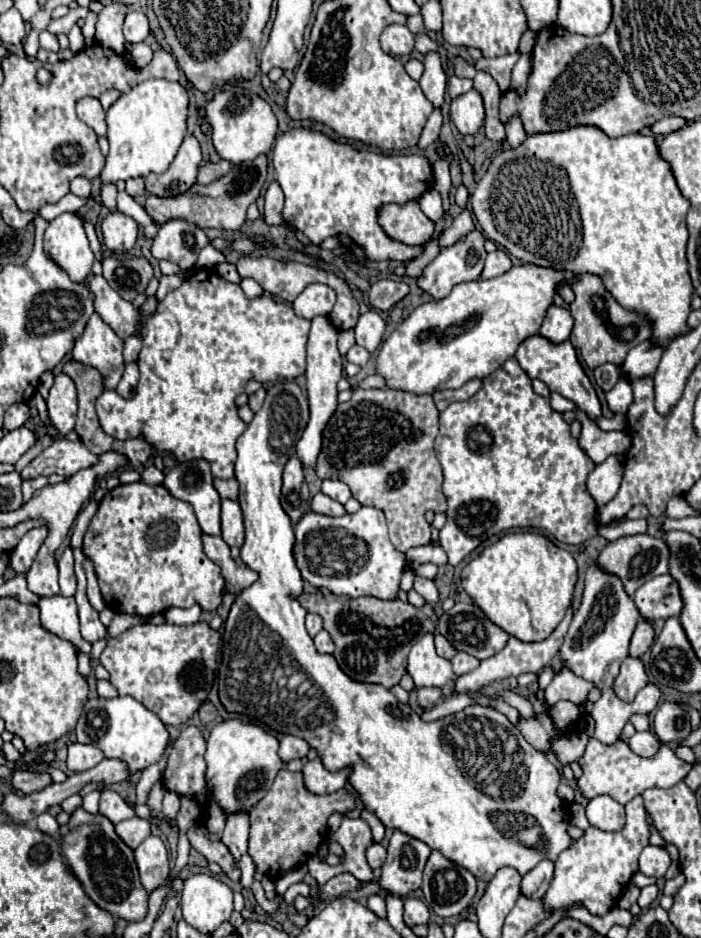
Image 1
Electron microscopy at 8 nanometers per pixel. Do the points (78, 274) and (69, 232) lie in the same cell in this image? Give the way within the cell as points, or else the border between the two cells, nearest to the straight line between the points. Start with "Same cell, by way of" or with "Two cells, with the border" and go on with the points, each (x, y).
Same cell, by way of (72, 253)

